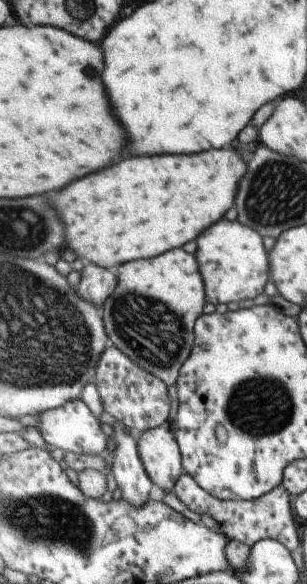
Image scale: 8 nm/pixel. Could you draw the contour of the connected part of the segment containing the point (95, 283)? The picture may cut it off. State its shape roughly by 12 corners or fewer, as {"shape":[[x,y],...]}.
{"shape":[[113,269],[80,270],[75,291],[100,308],[116,284]]}

